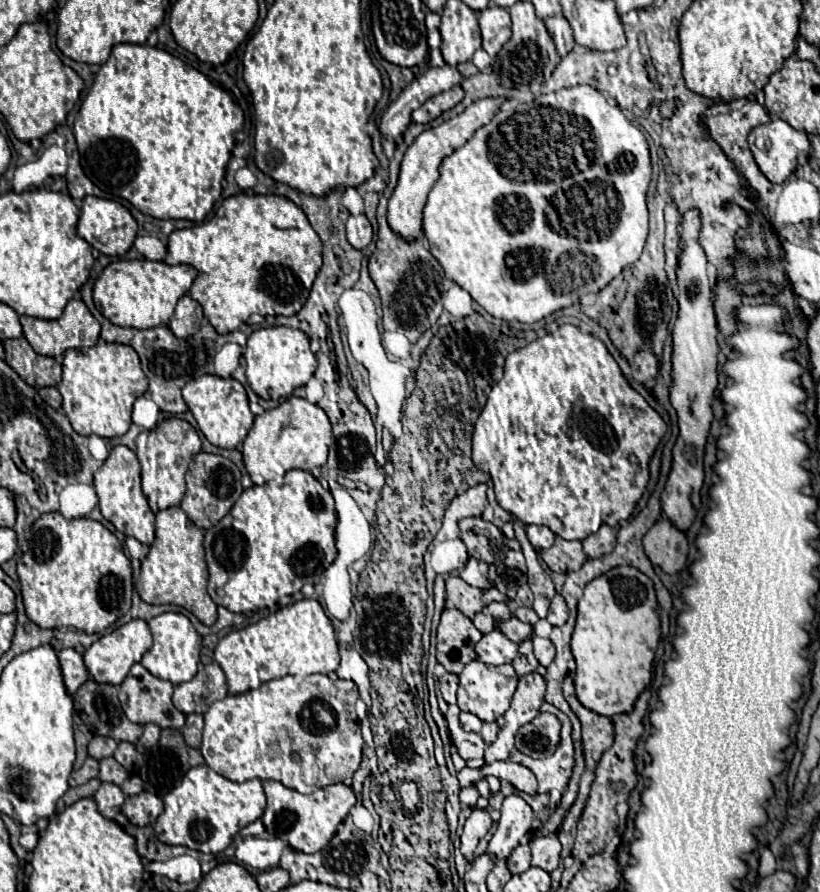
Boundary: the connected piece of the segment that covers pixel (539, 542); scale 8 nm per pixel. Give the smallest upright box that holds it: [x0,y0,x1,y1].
[527,526,555,550]

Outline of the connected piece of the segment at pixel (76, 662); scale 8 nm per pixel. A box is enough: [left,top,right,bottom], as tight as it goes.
[59,648,89,694]

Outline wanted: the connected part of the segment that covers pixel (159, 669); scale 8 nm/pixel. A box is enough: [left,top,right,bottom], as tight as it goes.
[141,612,201,684]

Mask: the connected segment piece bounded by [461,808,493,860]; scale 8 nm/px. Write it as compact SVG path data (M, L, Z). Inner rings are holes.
M473 808L467 822L465 822L465 828L463 828L463 834L461 834L461 852L465 854L467 860L473 860L473 850L477 846L477 842L489 832L493 820L479 808Z

